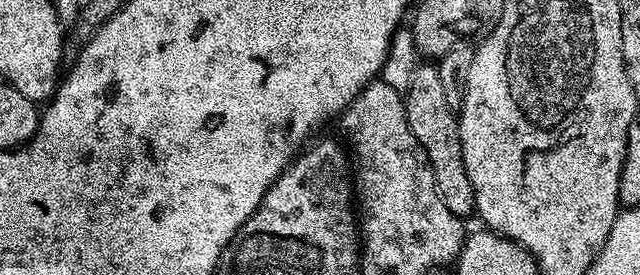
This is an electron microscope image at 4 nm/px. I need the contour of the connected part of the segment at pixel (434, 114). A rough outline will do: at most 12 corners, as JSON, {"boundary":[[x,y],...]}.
{"boundary":[[435,65],[403,91],[410,132],[446,208],[476,209],[457,115]]}

